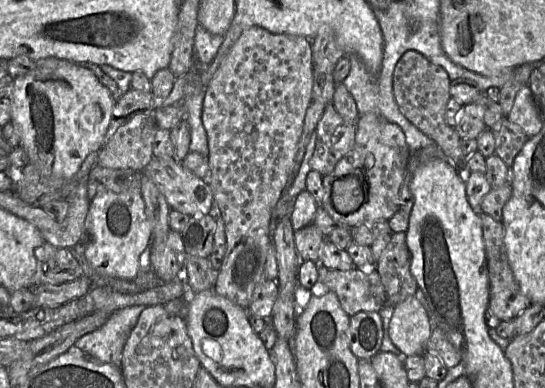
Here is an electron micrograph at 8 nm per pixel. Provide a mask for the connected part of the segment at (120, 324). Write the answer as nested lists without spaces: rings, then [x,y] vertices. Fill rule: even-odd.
[[[133,305],[117,310],[102,326],[81,336],[74,346],[100,362],[121,369],[123,347],[145,307]]]

